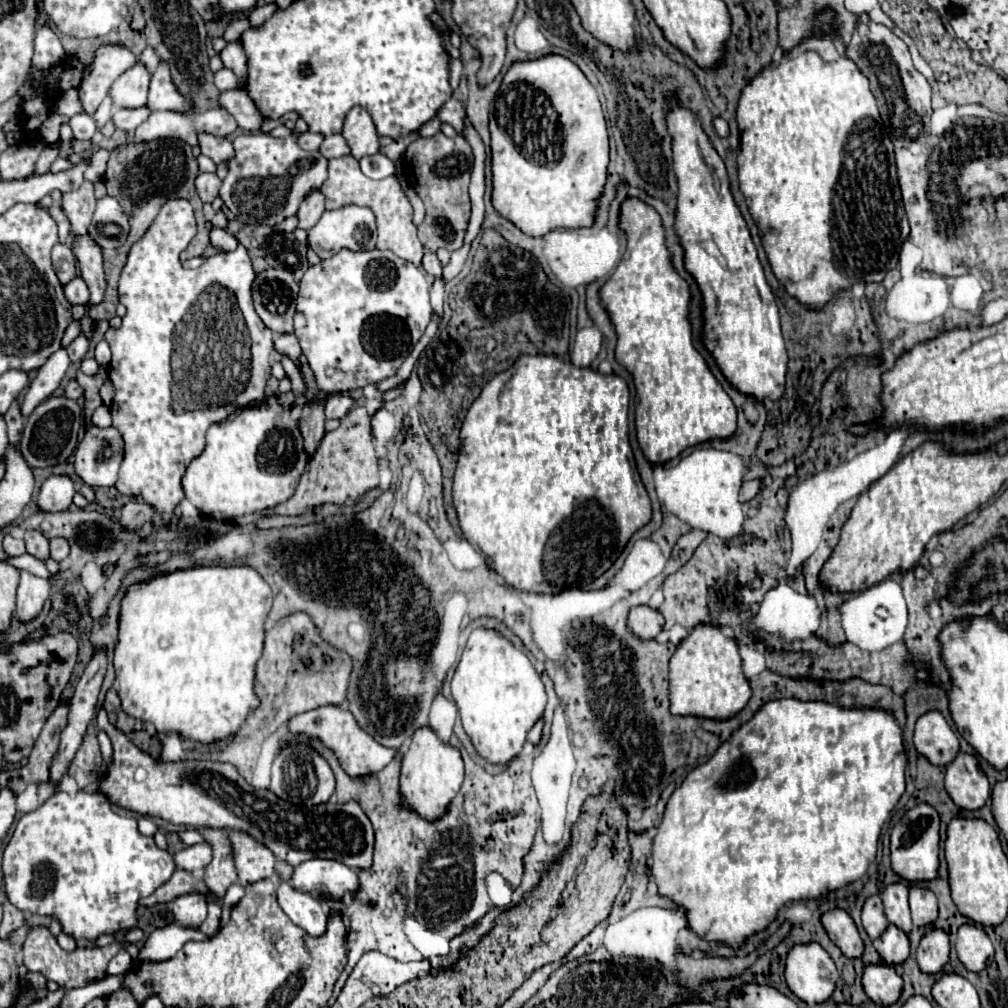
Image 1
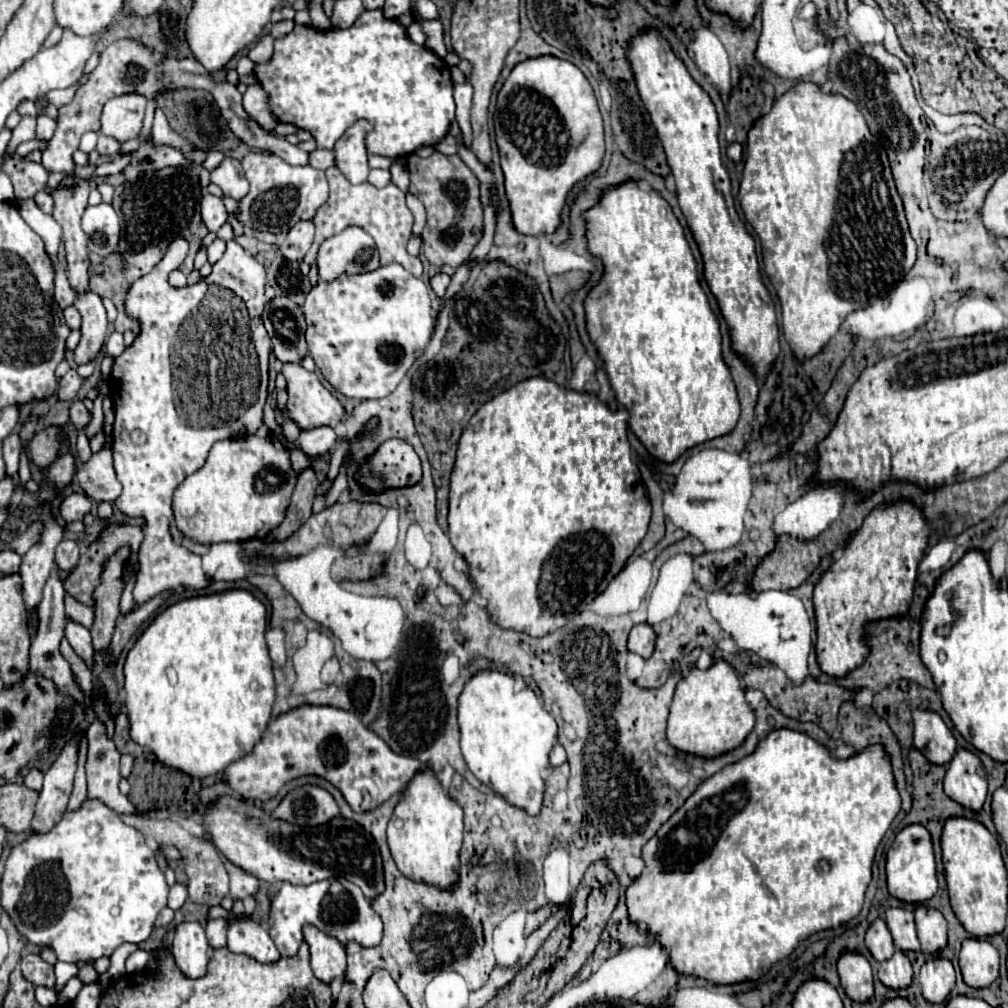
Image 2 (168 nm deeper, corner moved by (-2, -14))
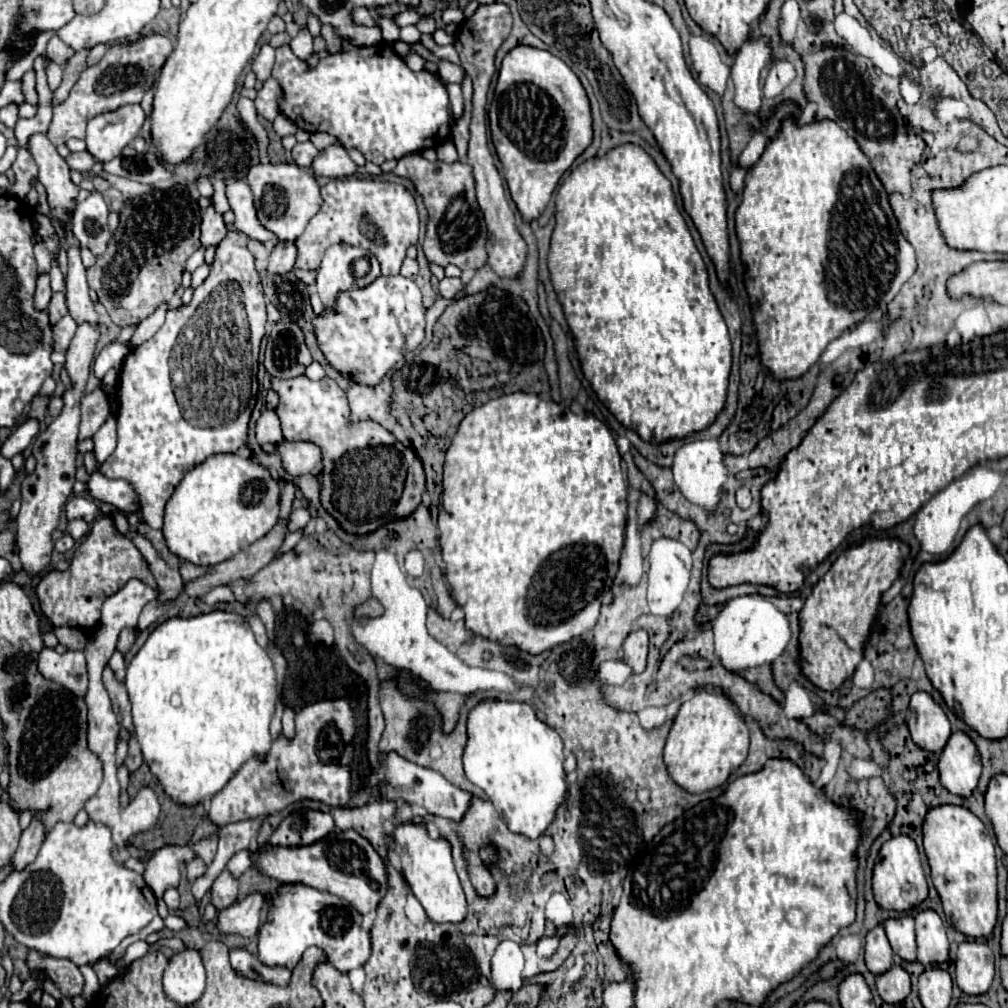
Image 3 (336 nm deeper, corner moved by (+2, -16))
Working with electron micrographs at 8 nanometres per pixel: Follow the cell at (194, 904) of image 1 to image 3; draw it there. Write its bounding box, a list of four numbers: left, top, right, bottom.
[164,950,206,1004]

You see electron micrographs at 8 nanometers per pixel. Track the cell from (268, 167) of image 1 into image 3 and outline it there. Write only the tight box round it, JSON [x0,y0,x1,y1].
[248,140,322,242]

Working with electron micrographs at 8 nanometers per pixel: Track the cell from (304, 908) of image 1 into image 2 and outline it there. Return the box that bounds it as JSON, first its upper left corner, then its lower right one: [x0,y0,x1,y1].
[302,926,346,984]

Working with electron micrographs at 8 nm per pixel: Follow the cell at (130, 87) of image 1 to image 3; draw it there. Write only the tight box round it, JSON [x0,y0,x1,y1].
[86,104,146,162]

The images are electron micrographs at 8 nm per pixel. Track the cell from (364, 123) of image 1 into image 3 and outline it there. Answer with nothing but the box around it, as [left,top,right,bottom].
[312,146,356,178]

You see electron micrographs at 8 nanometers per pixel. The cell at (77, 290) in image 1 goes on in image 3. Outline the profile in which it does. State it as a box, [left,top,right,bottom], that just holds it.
[54,314,76,352]

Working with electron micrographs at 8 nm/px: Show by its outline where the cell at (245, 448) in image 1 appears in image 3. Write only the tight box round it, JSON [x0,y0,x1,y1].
[164,454,278,566]

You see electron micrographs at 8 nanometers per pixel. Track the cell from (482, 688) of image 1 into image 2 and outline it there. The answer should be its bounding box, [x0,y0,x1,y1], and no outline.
[458,668,558,814]

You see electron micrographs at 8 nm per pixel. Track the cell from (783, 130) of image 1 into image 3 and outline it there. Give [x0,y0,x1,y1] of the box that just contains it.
[736,118,914,380]

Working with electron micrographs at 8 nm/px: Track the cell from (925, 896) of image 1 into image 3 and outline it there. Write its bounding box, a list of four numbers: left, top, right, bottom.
[916,910,948,964]

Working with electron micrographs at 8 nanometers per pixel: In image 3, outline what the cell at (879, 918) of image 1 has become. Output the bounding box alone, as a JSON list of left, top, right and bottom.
[866,926,892,976]

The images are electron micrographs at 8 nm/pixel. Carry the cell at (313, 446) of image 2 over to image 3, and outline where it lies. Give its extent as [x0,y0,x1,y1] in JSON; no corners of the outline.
[276,442,320,476]

